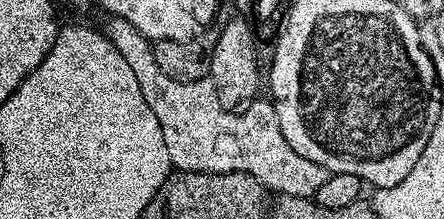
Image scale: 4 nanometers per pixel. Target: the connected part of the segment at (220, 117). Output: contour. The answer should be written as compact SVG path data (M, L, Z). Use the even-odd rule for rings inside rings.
M110 16L109 22L103 26L103 32L110 43L123 55L123 60L131 66L135 79L139 79L139 91L143 91L143 99L147 99L147 107L155 111L155 119L159 119L159 127L163 131L163 143L167 143L167 155L170 166L183 173L246 173L251 175L266 190L287 197L316 198L319 187L327 183L329 170L319 163L311 163L311 159L303 159L287 139L283 139L283 131L279 127L279 119L275 115L272 100L257 99L252 105L246 105L243 111L230 111L221 108L217 93L213 90L213 82L208 79L199 81L180 81L171 79L155 63L154 46L149 38L144 37L131 23L121 17Z

